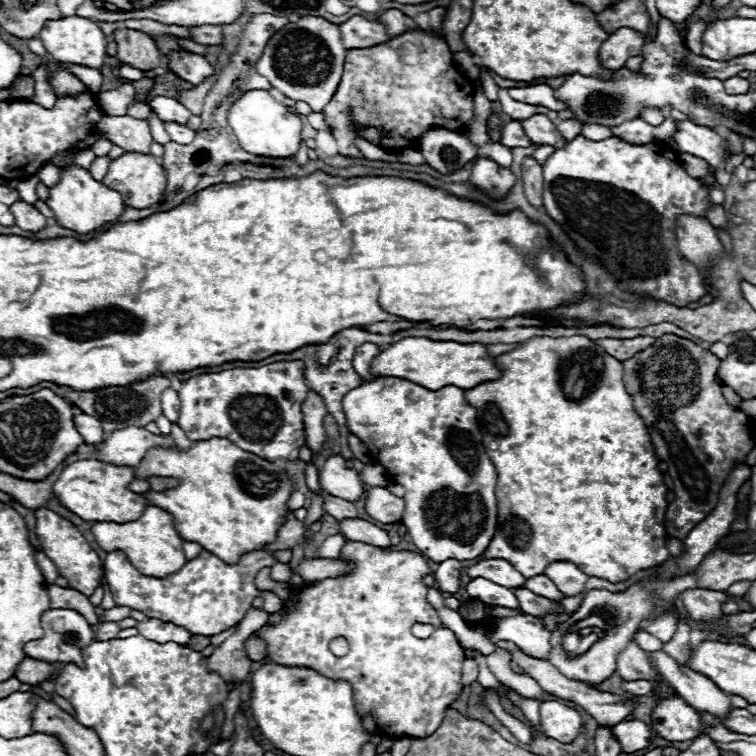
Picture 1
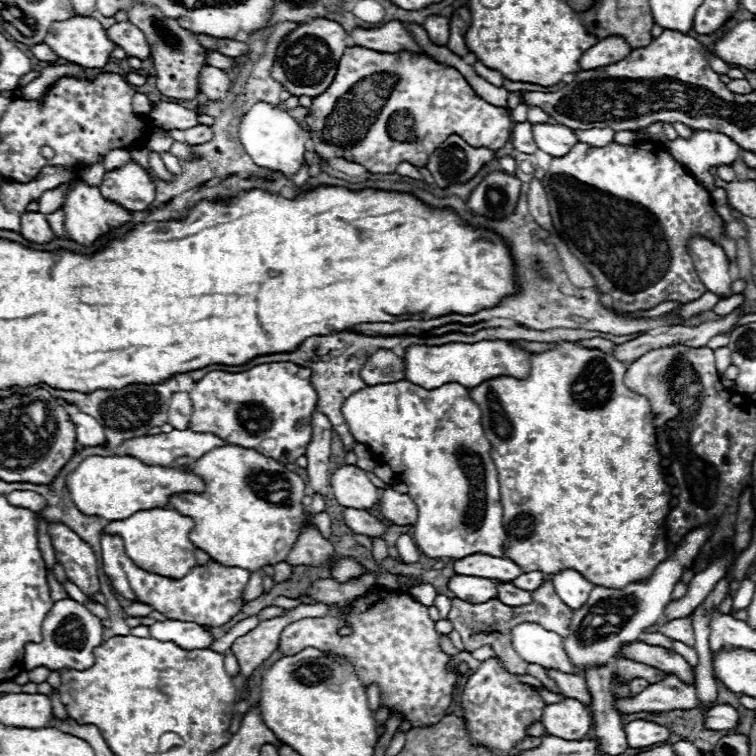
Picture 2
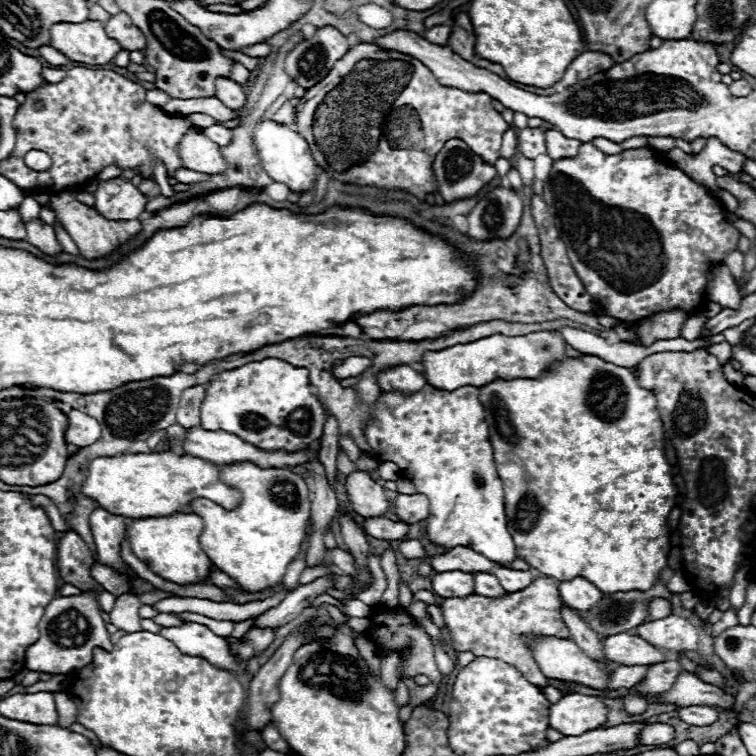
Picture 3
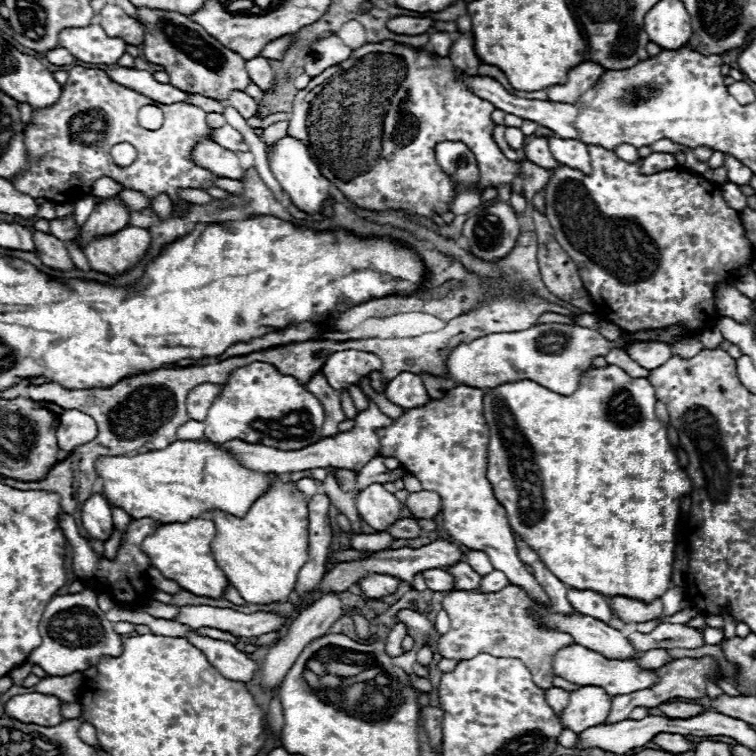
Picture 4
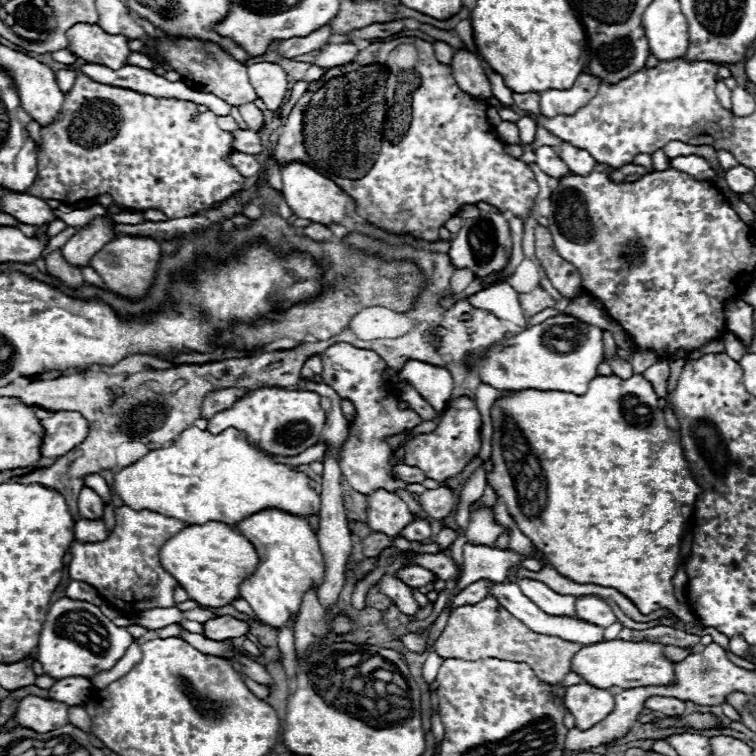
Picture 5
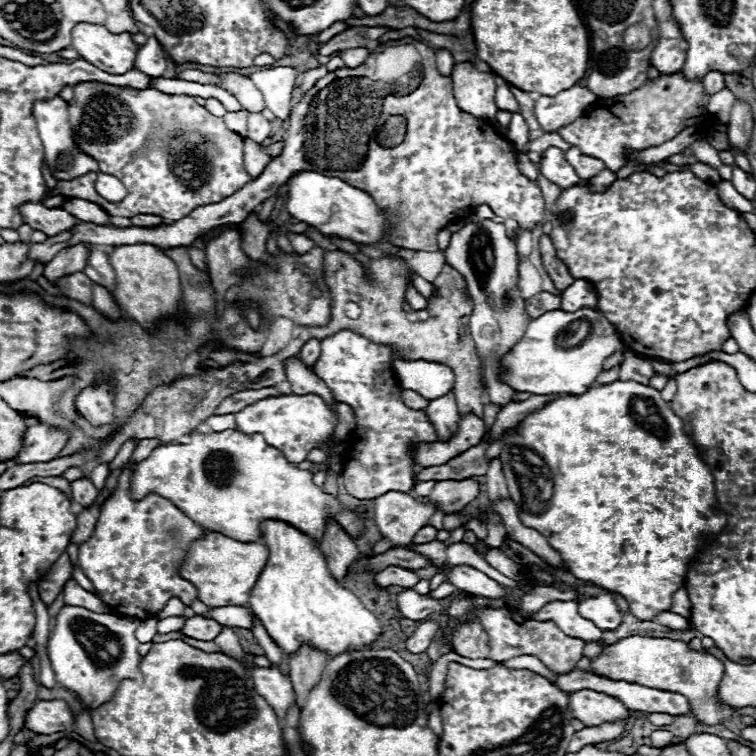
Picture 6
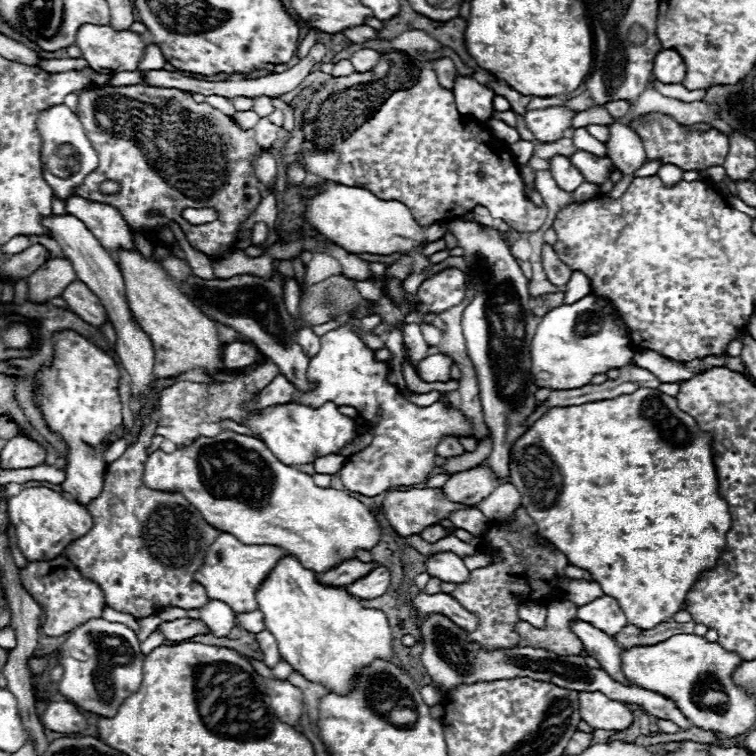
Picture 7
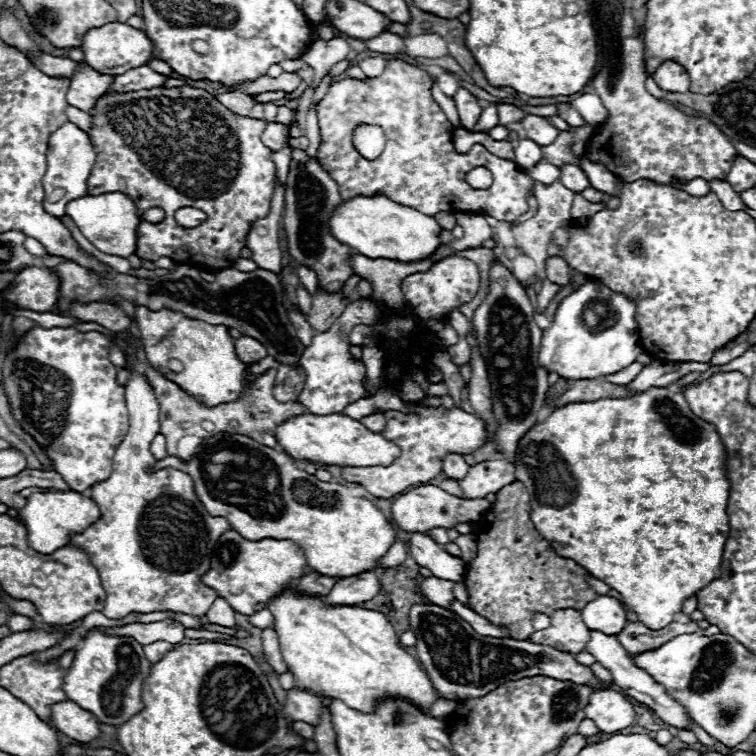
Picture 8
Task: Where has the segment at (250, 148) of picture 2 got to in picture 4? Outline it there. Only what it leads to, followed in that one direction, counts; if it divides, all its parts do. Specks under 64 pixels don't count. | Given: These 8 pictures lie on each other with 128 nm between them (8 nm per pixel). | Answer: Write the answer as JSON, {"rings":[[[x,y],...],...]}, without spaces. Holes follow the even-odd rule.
{"rings":[[[284,136],[280,140],[280,144],[274,148],[274,152],[270,154],[270,170],[274,174],[274,178],[280,182],[280,186],[284,188],[284,192],[288,194],[288,198],[292,200],[292,204],[306,212],[306,214],[322,214],[324,212],[324,206],[326,200],[330,198],[332,200],[332,192],[334,192],[334,186],[328,178],[324,178],[318,170],[318,166],[314,164],[314,160],[310,158],[306,146],[296,140],[296,138],[290,138],[290,136]]]}

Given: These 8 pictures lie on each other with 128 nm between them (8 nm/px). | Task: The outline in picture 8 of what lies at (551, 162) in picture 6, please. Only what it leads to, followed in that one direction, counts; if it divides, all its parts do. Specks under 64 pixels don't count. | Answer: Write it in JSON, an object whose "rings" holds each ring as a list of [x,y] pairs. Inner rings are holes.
{"rings":[[[566,164],[560,168],[560,182],[574,192],[582,192],[586,188],[590,188],[590,180],[584,174],[584,170],[576,164]]]}

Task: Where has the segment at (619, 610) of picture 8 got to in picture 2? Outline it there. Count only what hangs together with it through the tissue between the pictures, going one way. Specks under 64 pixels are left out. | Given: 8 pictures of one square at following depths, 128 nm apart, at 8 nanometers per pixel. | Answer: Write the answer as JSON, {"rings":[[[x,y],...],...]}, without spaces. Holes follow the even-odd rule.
{"rings":[[[564,570],[560,574],[552,576],[556,594],[564,600],[564,604],[568,604],[568,608],[576,610],[584,606],[584,600],[588,600],[594,584],[588,582],[580,572],[576,570]]]}

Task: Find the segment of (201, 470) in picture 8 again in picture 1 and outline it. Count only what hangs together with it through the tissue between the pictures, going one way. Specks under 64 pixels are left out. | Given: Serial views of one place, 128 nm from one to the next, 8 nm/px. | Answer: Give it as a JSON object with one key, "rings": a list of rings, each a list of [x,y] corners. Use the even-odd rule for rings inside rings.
{"rings":[[[96,458],[78,460],[62,470],[60,478],[54,484],[54,492],[62,506],[66,506],[70,512],[74,512],[86,522],[98,520],[98,522],[124,524],[124,522],[140,518],[146,506],[150,506],[146,496],[136,494],[128,488],[134,478],[136,474],[132,466],[116,466],[116,464],[100,462]],[[152,476],[152,478],[148,478],[148,484],[150,484],[150,492],[162,492],[164,488],[174,488],[176,486],[176,478]]]}

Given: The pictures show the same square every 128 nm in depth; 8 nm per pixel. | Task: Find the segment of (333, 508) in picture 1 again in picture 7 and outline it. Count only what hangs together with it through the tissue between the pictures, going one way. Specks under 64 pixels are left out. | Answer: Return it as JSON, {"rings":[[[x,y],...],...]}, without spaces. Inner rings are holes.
{"rings":[[[436,524],[436,526],[430,526],[430,528],[422,530],[418,536],[420,536],[422,540],[426,540],[426,542],[434,544],[434,542],[438,542],[440,538],[444,538],[444,536],[446,536],[446,530],[444,530],[440,524]]]}

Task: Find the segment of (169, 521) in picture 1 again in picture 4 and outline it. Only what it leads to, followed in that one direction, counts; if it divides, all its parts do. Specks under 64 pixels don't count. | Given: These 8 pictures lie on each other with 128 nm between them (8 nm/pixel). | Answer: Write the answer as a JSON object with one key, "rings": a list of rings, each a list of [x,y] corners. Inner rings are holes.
{"rings":[[[194,518],[188,522],[174,522],[160,526],[152,536],[148,536],[142,544],[142,550],[152,558],[154,568],[158,568],[166,578],[178,582],[184,590],[206,596],[206,598],[222,598],[224,590],[230,586],[226,574],[218,568],[212,556],[212,540],[216,536],[216,526],[212,520]]]}

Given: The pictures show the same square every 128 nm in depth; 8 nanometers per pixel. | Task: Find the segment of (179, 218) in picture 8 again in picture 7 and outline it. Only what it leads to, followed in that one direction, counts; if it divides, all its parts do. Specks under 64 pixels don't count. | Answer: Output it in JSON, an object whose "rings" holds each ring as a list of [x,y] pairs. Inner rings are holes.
{"rings":[[[186,208],[184,218],[186,218],[190,224],[198,226],[198,224],[206,224],[206,222],[216,220],[218,214],[216,214],[216,210],[212,210],[212,208]]]}

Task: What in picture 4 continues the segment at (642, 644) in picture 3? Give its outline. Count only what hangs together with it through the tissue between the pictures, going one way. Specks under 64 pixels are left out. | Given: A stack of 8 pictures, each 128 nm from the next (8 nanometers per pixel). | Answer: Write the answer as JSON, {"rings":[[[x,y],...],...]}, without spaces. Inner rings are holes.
{"rings":[[[550,612],[548,616],[542,618],[542,626],[568,632],[576,644],[584,648],[592,648],[608,658],[636,656],[636,650],[620,630],[590,616],[582,616],[582,614],[560,616],[558,612]]]}

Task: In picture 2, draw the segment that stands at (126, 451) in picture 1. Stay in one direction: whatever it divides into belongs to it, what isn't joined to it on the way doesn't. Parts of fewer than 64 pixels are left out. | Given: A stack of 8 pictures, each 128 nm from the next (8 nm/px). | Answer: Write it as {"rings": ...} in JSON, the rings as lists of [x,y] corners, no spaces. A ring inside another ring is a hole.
{"rings":[[[172,430],[170,434],[158,436],[142,436],[124,442],[130,448],[130,456],[146,464],[162,464],[170,466],[178,456],[204,456],[208,448],[216,448],[216,444],[228,444],[210,432],[192,432],[192,430]]]}

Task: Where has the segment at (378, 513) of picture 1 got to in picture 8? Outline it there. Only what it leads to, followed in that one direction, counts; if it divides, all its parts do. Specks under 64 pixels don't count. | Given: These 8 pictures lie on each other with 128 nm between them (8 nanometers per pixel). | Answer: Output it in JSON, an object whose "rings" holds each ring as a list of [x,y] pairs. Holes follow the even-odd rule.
{"rings":[[[488,460],[470,466],[468,474],[458,480],[466,498],[484,498],[488,492],[498,492],[516,480],[516,466],[508,460]]]}

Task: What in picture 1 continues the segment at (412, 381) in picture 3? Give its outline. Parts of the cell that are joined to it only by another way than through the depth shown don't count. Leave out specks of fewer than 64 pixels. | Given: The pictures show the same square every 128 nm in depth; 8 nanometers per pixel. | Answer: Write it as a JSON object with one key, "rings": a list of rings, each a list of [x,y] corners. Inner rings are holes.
{"rings":[[[362,344],[356,354],[354,354],[354,360],[352,360],[352,366],[356,368],[356,374],[364,380],[364,382],[372,382],[376,380],[376,376],[372,376],[370,372],[370,366],[372,366],[372,360],[380,354],[382,350],[376,346],[376,344]]]}

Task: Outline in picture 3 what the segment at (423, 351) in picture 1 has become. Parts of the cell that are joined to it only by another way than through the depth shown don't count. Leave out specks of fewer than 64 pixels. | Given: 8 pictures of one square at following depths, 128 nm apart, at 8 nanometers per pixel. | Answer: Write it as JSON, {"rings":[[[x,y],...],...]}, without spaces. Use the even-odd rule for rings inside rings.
{"rings":[[[530,332],[526,336],[492,334],[474,342],[456,344],[440,352],[426,352],[422,366],[428,384],[440,390],[456,390],[460,386],[484,386],[492,380],[516,380],[516,378],[540,378],[544,370],[556,360],[566,360],[566,342],[560,332]]]}

